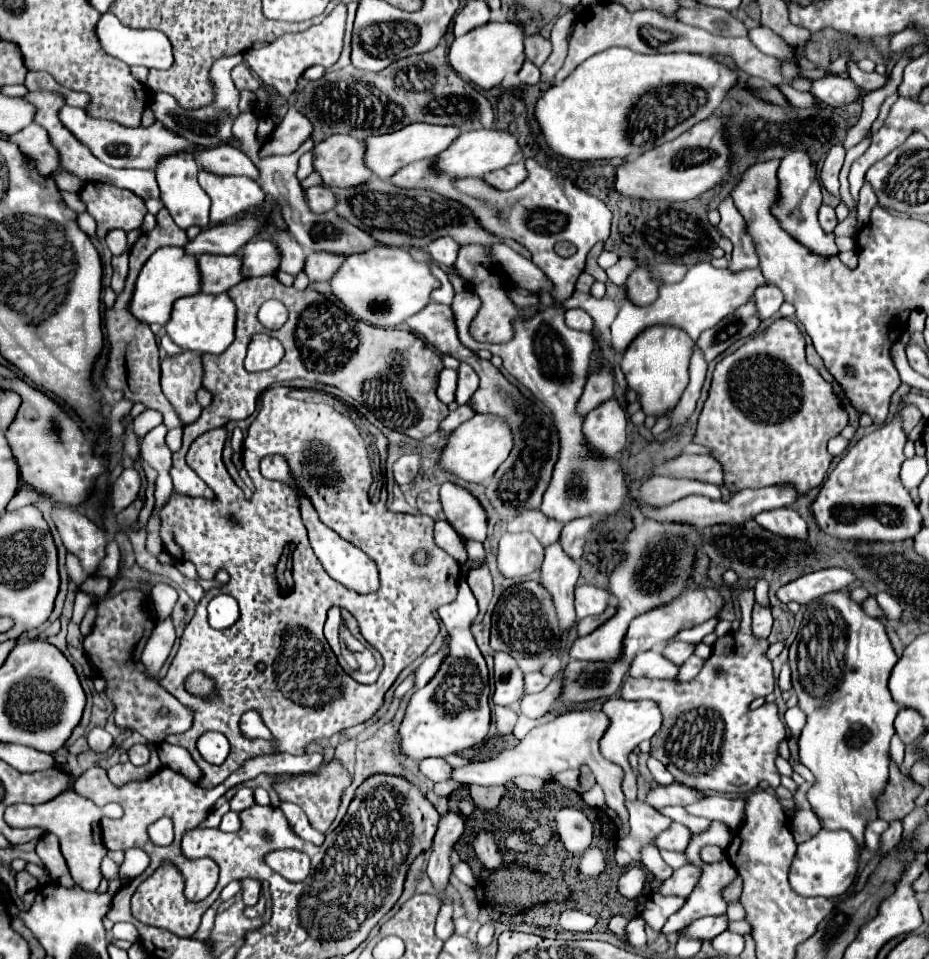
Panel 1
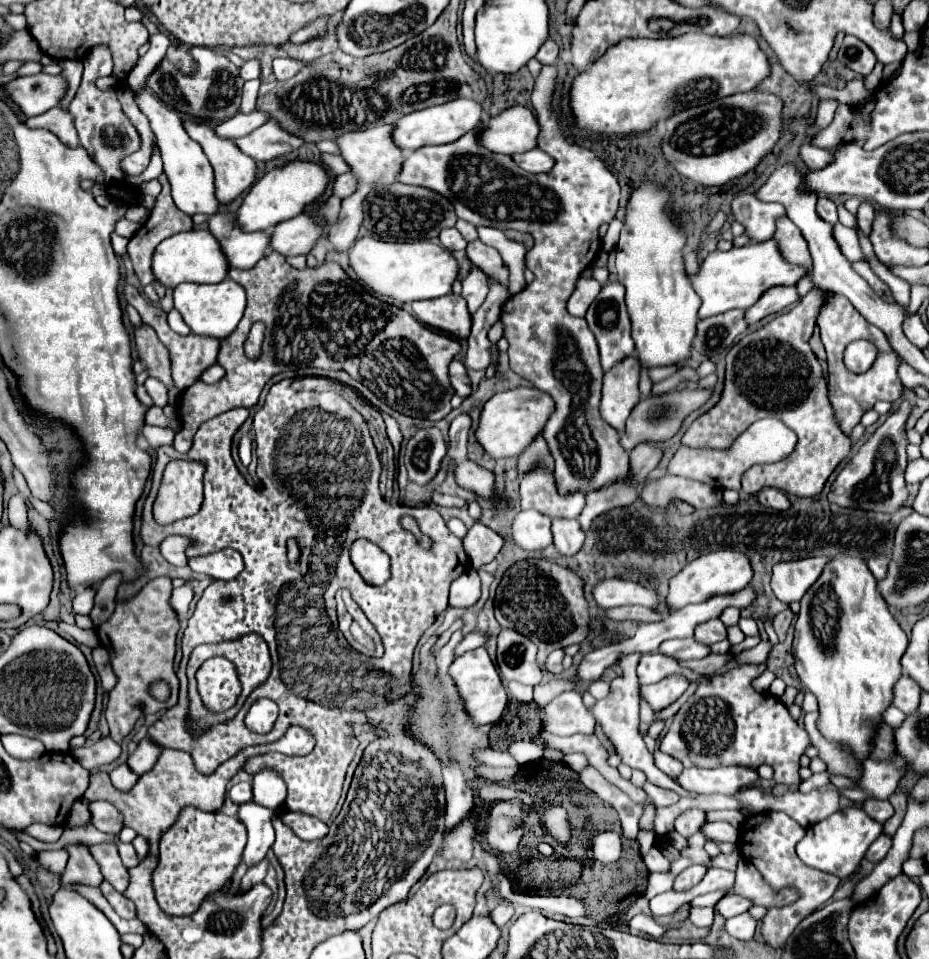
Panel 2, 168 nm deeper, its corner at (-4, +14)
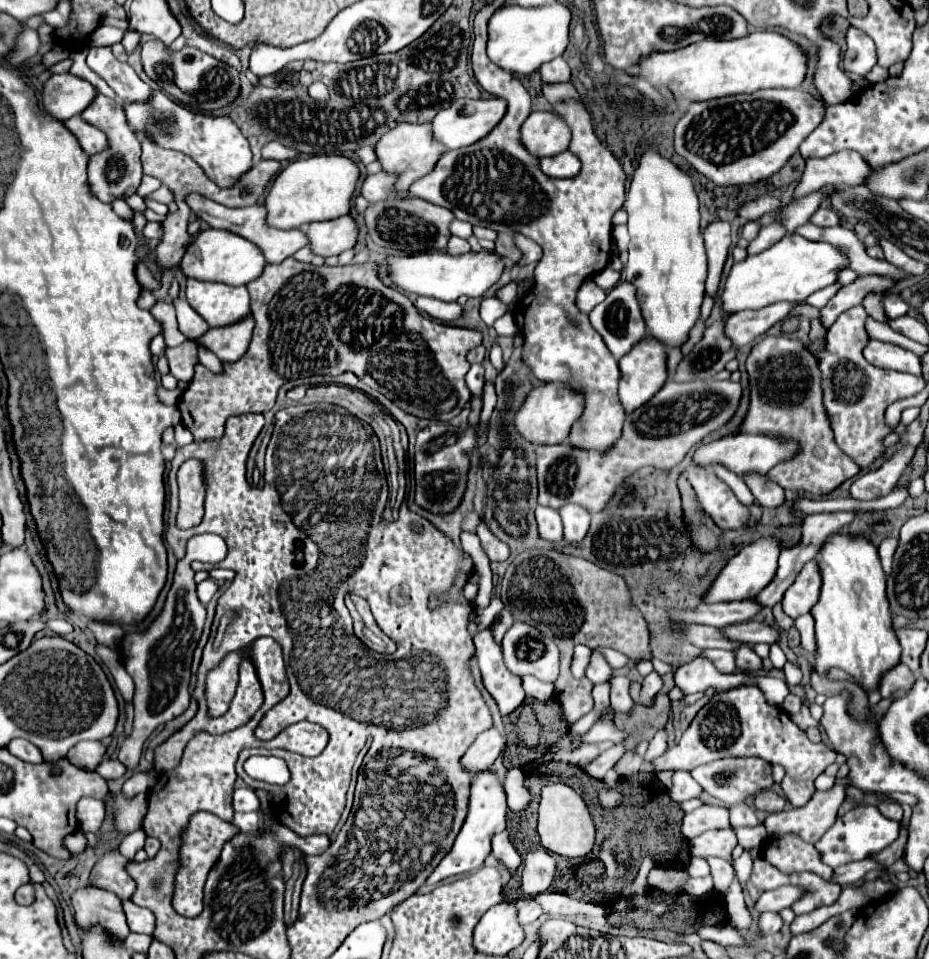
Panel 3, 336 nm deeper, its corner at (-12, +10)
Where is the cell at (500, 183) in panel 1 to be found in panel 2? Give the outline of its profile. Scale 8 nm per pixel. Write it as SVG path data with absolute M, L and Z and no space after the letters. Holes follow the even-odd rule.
M534 148L534 150L528 150L528 152L516 154L516 156L512 156L512 160L516 162L516 166L520 166L522 170L532 172L532 174L548 172L554 166L554 160L548 154L544 154L540 148Z

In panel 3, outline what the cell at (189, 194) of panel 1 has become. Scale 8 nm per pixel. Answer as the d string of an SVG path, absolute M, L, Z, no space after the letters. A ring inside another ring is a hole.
M110 46L90 48L88 66L102 80L106 80L106 84L116 92L116 96L120 100L140 102L140 100L148 100L148 94L152 96L152 88L138 78L138 74L134 72L134 68L130 64L118 62L114 58Z

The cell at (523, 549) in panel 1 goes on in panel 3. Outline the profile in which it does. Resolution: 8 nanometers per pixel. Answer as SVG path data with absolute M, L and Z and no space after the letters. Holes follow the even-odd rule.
M538 506L536 508L536 522L538 522L538 532L544 540L548 540L548 542L562 540L562 520L560 520L558 510Z

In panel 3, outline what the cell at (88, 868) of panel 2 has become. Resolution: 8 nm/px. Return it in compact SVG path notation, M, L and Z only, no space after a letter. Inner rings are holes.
M86 886L72 894L72 906L76 914L76 924L80 928L100 926L112 938L124 942L130 934L126 916L122 910L122 900L108 890Z

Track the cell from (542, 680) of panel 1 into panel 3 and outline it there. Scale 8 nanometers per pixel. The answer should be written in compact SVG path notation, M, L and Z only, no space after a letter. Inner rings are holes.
M576 646L574 660L572 660L572 674L576 678L584 676L584 672L586 672L586 668L590 664L590 654L592 654L592 650L588 646Z

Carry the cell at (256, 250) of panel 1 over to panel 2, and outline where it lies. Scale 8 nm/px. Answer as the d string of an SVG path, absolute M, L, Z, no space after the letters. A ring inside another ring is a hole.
M300 214L296 218L276 224L270 232L268 252L278 252L282 256L308 254L310 248L322 234L322 226L312 220L310 214Z

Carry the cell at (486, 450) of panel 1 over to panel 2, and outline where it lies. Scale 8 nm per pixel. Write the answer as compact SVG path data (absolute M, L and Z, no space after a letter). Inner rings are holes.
M514 388L494 394L482 408L480 422L476 428L476 440L494 460L518 456L530 444L532 436L536 436L536 432L544 428L550 412L552 398L536 388Z

